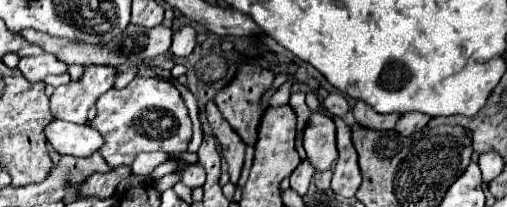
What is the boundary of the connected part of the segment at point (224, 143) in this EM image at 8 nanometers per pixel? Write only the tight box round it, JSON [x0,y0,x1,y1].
[206,101,244,185]

